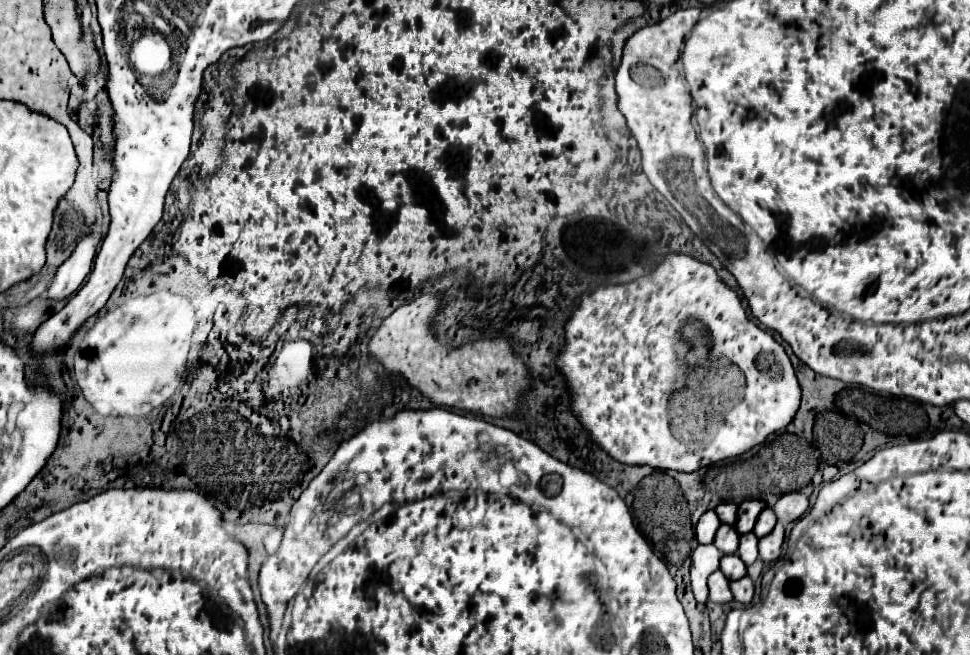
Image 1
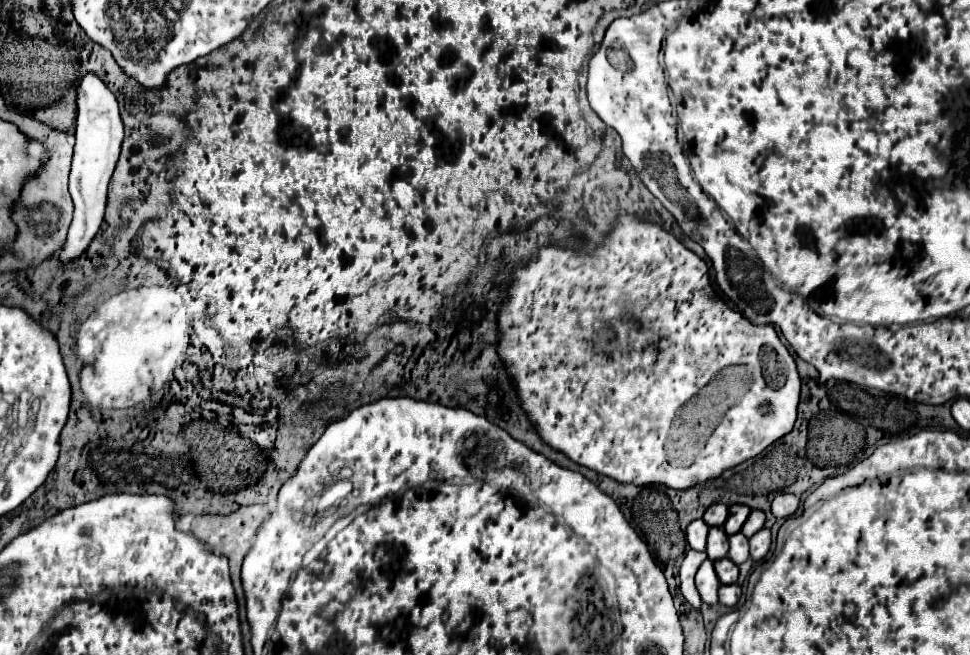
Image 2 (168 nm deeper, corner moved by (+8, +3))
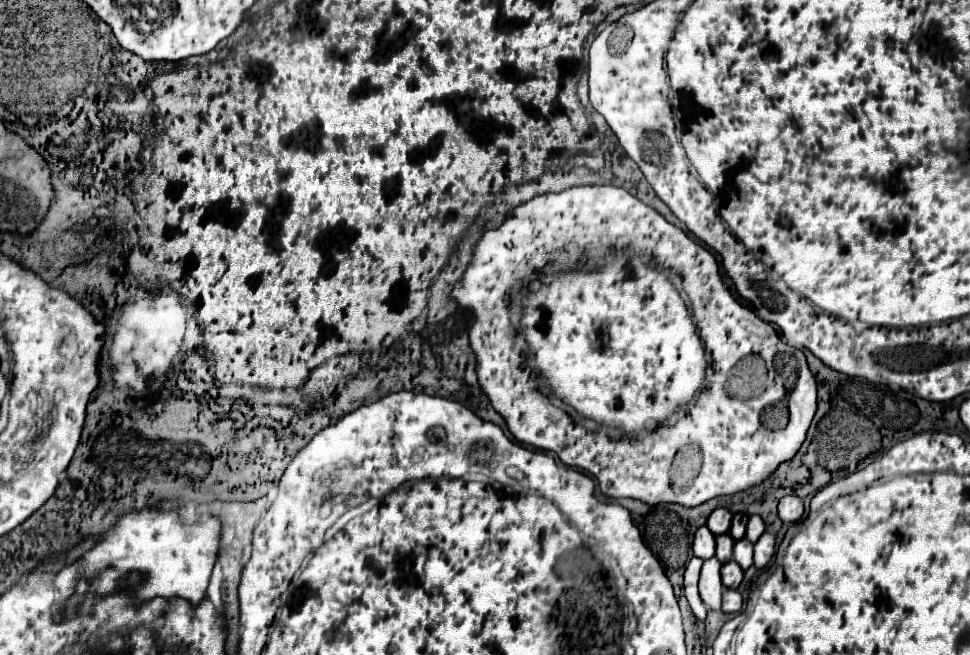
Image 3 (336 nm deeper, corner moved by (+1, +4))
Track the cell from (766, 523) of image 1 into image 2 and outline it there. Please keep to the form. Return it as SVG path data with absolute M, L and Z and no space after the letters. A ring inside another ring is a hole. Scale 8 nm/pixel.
M751 511L751 515L747 517L747 521L743 523L743 529L741 529L741 533L749 539L749 537L753 537L761 527L763 527L763 523L765 523L765 513L763 511Z

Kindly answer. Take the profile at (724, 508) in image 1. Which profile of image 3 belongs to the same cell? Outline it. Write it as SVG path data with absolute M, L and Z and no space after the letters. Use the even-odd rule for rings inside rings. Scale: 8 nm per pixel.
M716 508L710 514L706 526L710 528L712 534L726 534L730 530L730 522L732 522L732 512L726 508Z

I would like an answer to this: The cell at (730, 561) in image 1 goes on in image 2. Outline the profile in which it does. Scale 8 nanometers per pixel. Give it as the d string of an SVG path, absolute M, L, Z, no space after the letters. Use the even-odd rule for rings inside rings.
M723 557L723 559L715 561L715 571L717 571L717 577L719 577L719 581L721 581L723 585L731 585L731 583L737 583L737 577L739 577L739 569L737 569L737 565L735 565L731 559Z

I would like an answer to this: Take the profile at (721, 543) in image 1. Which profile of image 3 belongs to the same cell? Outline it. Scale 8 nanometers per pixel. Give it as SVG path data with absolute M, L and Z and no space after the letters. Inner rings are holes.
M718 534L716 536L716 558L720 562L732 560L732 548L734 548L734 538L730 534Z

